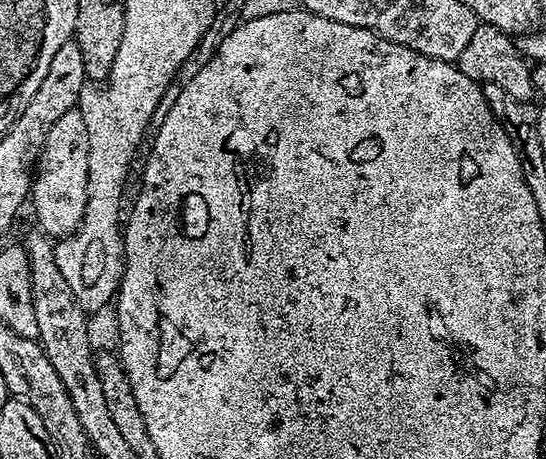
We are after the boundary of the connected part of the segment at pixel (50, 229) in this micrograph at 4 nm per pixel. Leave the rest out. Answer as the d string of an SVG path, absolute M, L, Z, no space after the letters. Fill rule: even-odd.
M79 110L62 114L62 118L58 118L58 122L50 126L50 134L46 134L46 142L36 161L32 178L30 208L32 204L36 211L39 231L52 238L63 238L71 236L80 227L88 201L89 170L86 122Z

